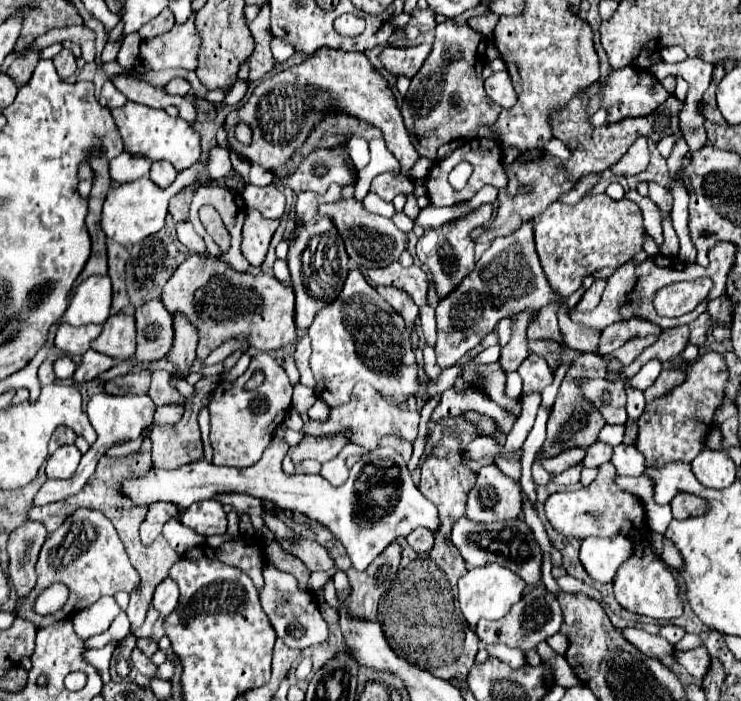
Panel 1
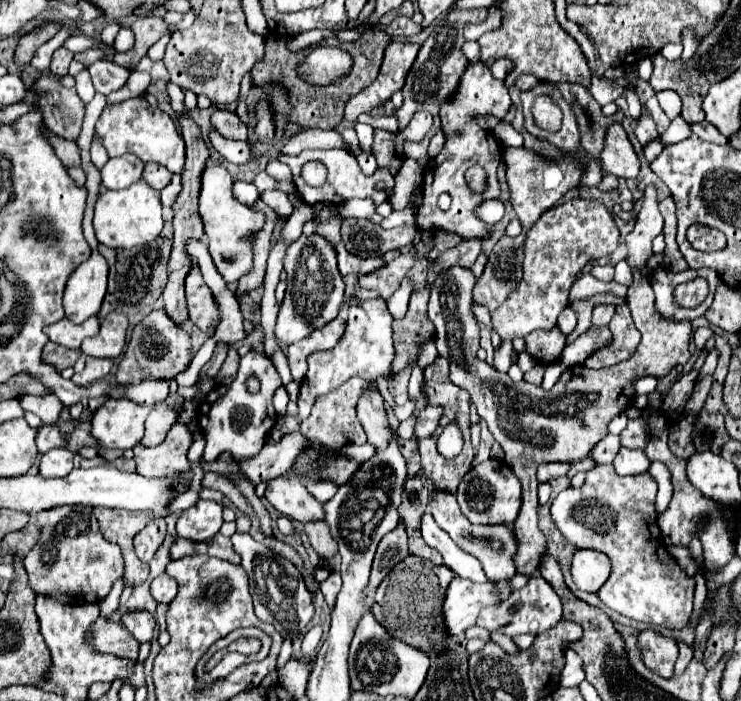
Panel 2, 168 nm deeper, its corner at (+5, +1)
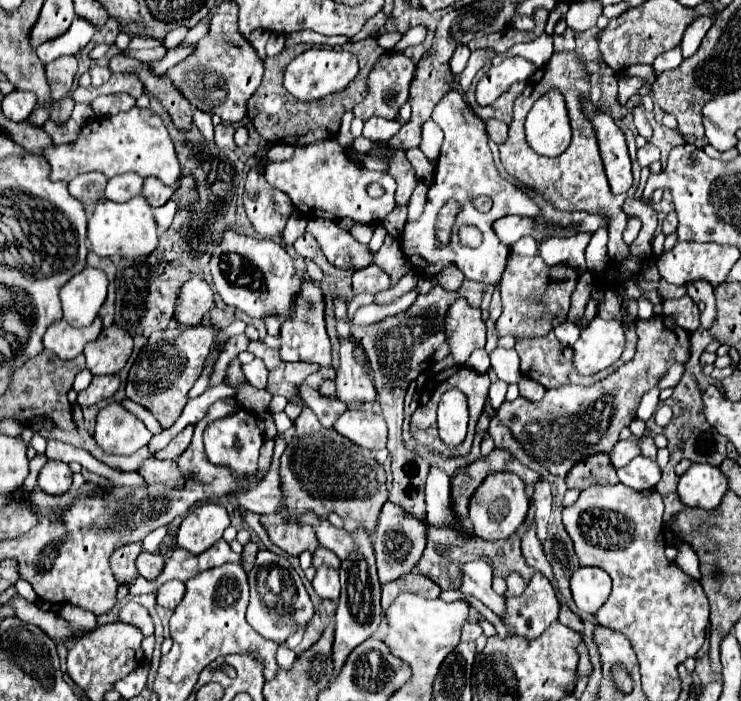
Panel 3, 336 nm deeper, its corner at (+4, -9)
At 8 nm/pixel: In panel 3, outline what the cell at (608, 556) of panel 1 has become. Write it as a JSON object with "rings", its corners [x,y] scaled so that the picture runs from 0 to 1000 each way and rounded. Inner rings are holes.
{"rings":[[[783,809],[769,826],[769,840],[777,866],[802,877],[823,849],[823,820],[807,809]]]}

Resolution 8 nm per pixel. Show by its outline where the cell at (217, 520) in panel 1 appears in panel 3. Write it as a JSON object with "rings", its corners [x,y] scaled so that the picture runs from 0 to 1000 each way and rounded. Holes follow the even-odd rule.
{"rings":[[[275,718],[262,723],[246,743],[238,772],[240,780],[254,783],[267,792],[283,783],[294,769],[300,769],[302,755],[310,749],[310,738],[300,720]]]}

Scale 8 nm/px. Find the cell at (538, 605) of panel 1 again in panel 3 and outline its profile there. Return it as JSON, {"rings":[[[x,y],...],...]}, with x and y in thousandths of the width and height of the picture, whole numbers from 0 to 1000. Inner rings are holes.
{"rings":[[[721,817],[710,843],[686,854],[683,880],[677,889],[694,906],[723,912],[742,889],[753,883],[753,869],[756,860],[745,832],[731,817]]]}

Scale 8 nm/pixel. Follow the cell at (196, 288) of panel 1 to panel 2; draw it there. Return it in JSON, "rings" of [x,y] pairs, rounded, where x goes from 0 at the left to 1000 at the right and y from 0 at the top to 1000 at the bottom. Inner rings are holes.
{"rings":[[[260,381],[250,398],[250,418],[258,458],[277,475],[290,469],[296,458],[296,441],[266,381]]]}

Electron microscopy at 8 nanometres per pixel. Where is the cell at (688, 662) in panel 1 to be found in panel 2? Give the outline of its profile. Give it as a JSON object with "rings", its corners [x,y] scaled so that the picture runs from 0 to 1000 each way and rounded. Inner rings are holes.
{"rings":[[[868,897],[862,906],[862,926],[876,954],[881,954],[884,960],[895,966],[906,966],[914,934],[916,934],[916,923],[911,912],[895,909],[892,903],[881,897]]]}

